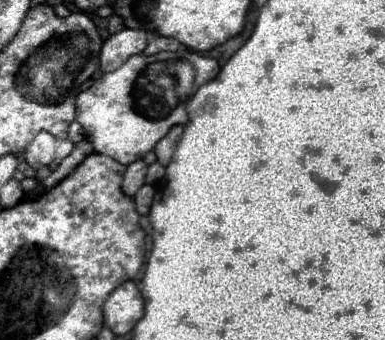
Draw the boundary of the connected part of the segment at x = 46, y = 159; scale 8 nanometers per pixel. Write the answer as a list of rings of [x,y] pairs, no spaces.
[[[41,131],[23,151],[23,159],[35,169],[39,169],[43,165],[51,165],[55,159],[55,143],[57,143],[57,139],[51,133]]]

